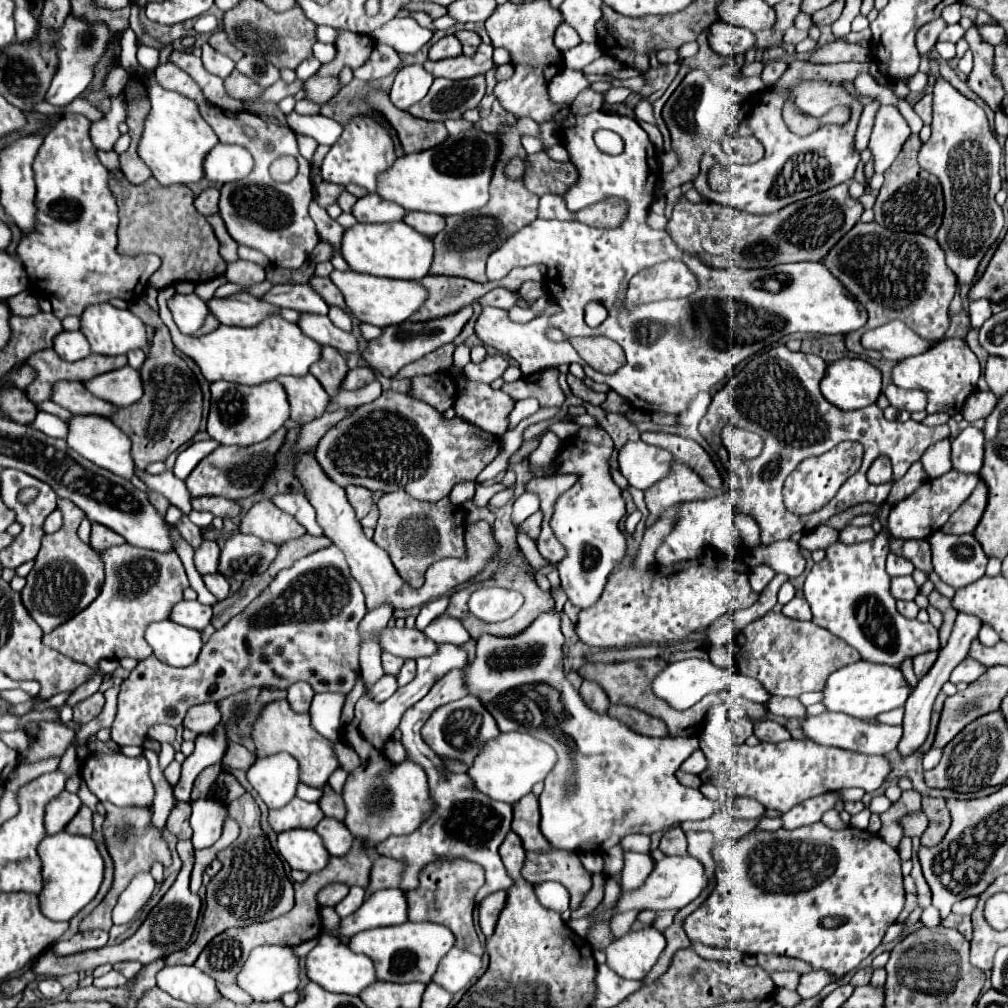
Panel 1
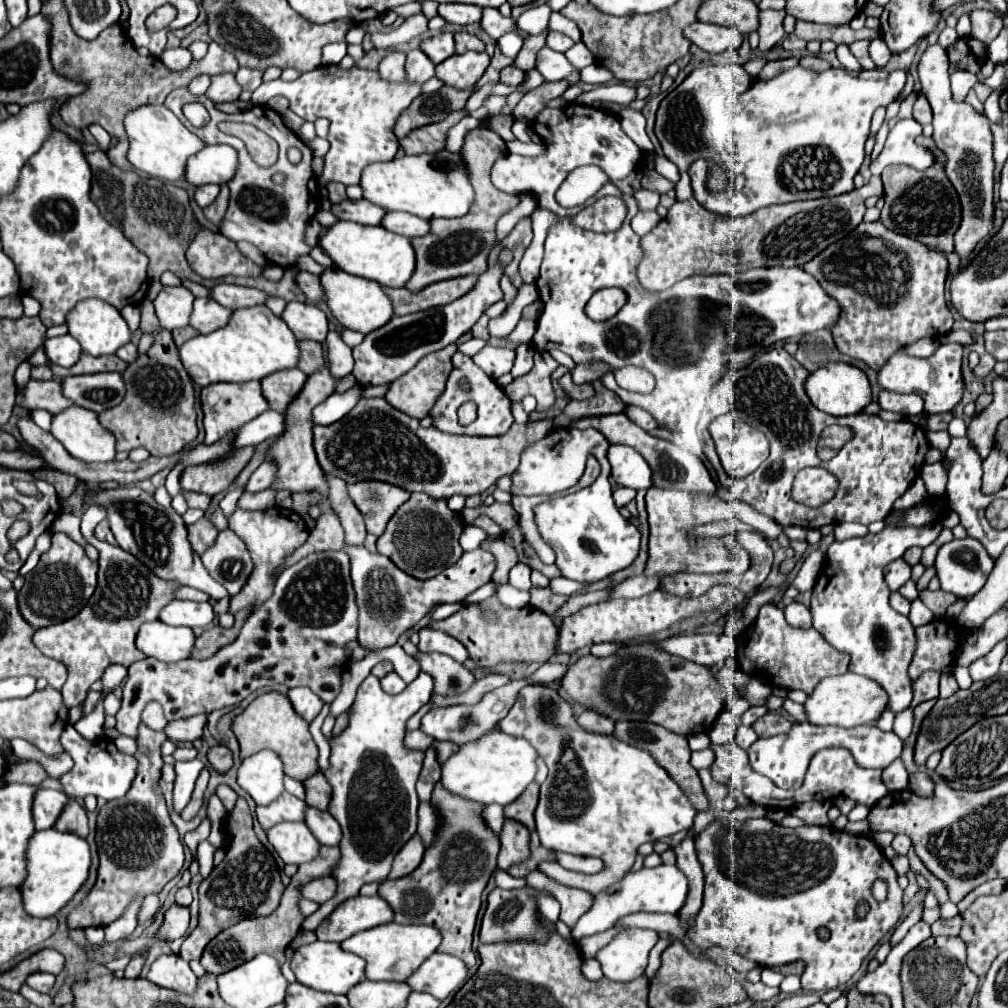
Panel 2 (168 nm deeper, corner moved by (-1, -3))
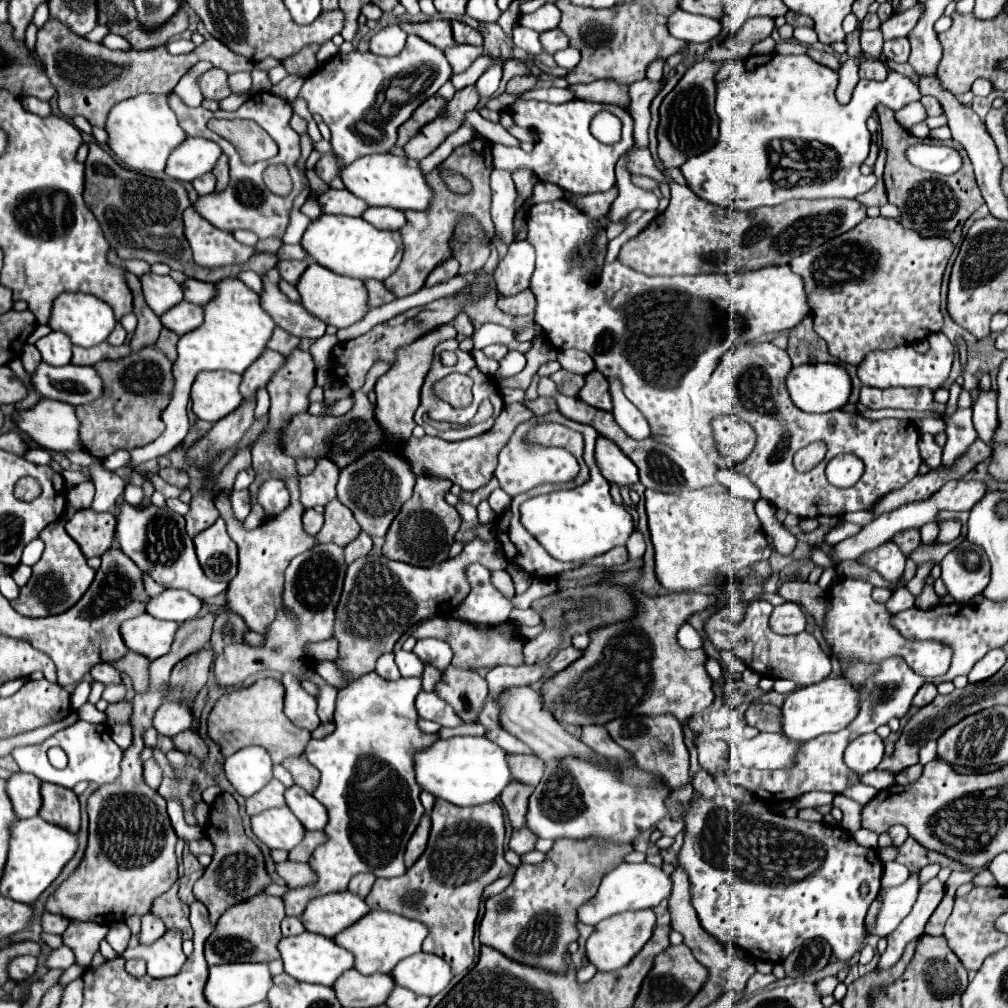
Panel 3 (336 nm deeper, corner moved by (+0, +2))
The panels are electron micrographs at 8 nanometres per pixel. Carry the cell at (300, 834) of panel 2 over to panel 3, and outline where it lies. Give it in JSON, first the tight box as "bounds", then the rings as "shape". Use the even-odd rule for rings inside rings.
{"bounds":[251,808,305,852],"shape":[[[271,808],[251,818],[251,828],[255,836],[267,844],[271,850],[291,852],[301,844],[305,836],[305,826],[297,820],[297,816],[287,808]]]}

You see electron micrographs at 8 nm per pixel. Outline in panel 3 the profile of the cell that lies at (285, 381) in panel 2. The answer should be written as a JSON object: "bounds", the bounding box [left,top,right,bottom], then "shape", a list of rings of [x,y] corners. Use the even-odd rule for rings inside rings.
{"bounds":[241,350,287,402],"shape":[[[267,350],[251,368],[245,370],[243,382],[241,382],[241,394],[255,402],[257,400],[257,390],[265,388],[269,384],[269,380],[273,378],[273,374],[277,370],[281,370],[285,360],[287,358],[283,354]]]}

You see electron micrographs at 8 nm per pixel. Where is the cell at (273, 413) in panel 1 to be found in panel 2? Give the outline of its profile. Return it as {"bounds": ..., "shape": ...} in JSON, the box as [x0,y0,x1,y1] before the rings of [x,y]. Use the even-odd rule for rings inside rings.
{"bounds":[200,381,268,445],"shape":[[[246,381],[246,383],[214,383],[200,391],[200,405],[204,411],[204,431],[206,431],[206,445],[218,441],[226,435],[226,431],[240,429],[250,419],[258,417],[268,409],[266,399],[262,397],[260,383],[258,381]]]}

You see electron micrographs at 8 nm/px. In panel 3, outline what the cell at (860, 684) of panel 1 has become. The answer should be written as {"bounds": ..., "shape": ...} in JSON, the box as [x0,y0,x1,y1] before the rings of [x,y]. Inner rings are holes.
{"bounds":[781,676,861,742],"shape":[[[845,676],[825,678],[817,684],[799,686],[783,702],[783,708],[781,708],[783,710],[783,732],[791,740],[805,740],[805,742],[821,736],[821,734],[837,732],[855,720],[859,700],[861,700],[859,696],[861,696],[859,688],[853,686]]]}

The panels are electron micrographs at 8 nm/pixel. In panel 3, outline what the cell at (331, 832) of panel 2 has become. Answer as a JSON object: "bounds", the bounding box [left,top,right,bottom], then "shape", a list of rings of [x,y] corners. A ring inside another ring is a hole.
{"bounds":[285,786,329,830],"shape":[[[299,786],[287,788],[285,800],[287,800],[287,806],[293,810],[293,814],[301,820],[301,824],[307,830],[323,830],[327,826],[329,816],[325,806],[319,804],[319,800],[315,800],[303,788]]]}

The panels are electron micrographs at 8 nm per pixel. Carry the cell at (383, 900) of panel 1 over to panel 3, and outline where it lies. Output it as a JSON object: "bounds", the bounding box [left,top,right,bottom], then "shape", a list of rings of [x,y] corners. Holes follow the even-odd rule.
{"bounds":[301,890,371,938],"shape":[[[347,890],[311,900],[301,916],[301,922],[305,924],[307,932],[335,938],[339,932],[343,932],[369,912],[371,908],[367,906],[367,902]]]}

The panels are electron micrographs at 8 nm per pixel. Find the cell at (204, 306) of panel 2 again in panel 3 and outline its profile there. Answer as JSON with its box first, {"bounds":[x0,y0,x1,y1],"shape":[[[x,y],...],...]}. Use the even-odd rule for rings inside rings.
{"bounds":[161,300,205,336],"shape":[[[183,300],[181,304],[177,304],[169,312],[165,312],[161,316],[161,322],[163,322],[165,328],[183,336],[183,334],[195,330],[203,322],[203,318],[205,318],[203,316],[203,306]]]}

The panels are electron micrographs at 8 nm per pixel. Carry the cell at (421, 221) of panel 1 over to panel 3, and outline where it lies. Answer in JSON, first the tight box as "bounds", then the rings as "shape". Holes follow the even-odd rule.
{"bounds":[361,208,405,230],"shape":[[[367,208],[367,212],[363,212],[361,216],[363,220],[367,220],[369,224],[373,224],[375,228],[381,230],[399,230],[405,226],[405,214],[401,210],[393,210],[393,208]]]}

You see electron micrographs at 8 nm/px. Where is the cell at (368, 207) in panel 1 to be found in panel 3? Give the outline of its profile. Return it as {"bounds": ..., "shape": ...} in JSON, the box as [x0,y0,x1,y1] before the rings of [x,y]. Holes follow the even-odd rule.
{"bounds":[319,188,369,216],"shape":[[[329,188],[325,194],[319,196],[319,204],[325,214],[343,214],[343,216],[361,216],[369,208],[365,200],[353,196],[349,190],[333,190],[333,188]]]}

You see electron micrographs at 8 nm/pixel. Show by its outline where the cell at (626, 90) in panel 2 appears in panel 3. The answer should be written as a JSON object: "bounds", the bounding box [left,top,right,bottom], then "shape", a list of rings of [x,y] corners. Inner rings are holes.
{"bounds":[629,78,659,148],"shape":[[[647,78],[633,82],[629,85],[629,96],[631,96],[631,116],[635,120],[633,138],[637,148],[647,148],[647,128],[649,128],[649,104],[659,92],[659,82],[649,82]]]}

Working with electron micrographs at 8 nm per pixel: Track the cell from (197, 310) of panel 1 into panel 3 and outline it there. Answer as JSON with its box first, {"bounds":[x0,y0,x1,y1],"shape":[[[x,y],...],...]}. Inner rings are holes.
{"bounds":[141,272,183,316],"shape":[[[149,272],[141,276],[141,284],[145,300],[157,316],[161,316],[163,312],[167,312],[183,300],[183,288],[171,276],[157,276]]]}

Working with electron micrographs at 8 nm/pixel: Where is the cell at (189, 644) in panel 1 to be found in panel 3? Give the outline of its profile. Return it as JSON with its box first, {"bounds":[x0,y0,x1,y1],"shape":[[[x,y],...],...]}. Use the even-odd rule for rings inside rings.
{"bounds":[121,614,179,660],"shape":[[[141,614],[121,624],[121,636],[127,648],[147,656],[149,660],[165,656],[171,650],[177,630],[179,630],[177,622],[157,620],[149,614]]]}

